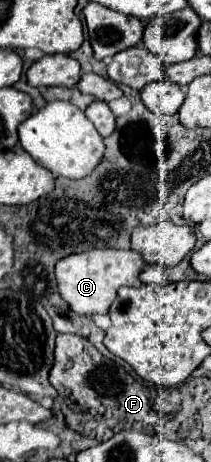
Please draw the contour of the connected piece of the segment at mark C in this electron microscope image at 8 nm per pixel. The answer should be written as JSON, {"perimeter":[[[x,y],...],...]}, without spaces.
{"perimeter":[[[94,248],[80,254],[70,254],[56,264],[58,294],[68,304],[72,312],[80,316],[106,314],[114,302],[116,290],[122,286],[140,286],[140,270],[144,260],[134,250],[114,250],[114,248]]]}

